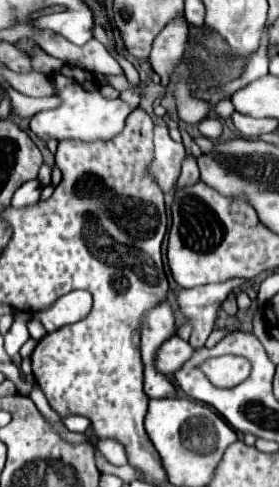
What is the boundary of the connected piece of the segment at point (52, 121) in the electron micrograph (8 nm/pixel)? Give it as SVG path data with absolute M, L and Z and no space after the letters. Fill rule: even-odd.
M64 65L62 69L54 73L52 85L54 85L56 97L62 99L62 105L52 111L36 113L30 121L30 129L44 141L48 141L50 137L56 137L58 141L62 139L82 139L82 141L112 139L124 129L124 121L132 109L124 101L104 99L98 91L98 85L92 73L78 69L78 67Z

